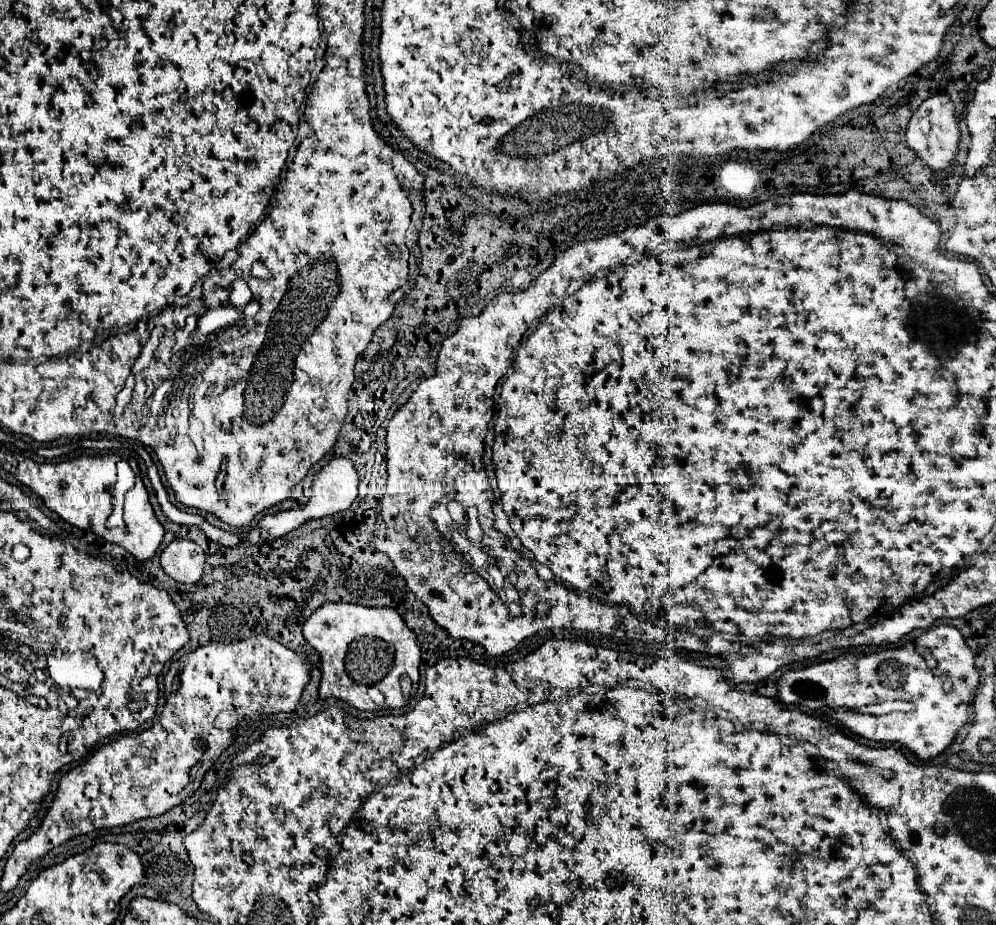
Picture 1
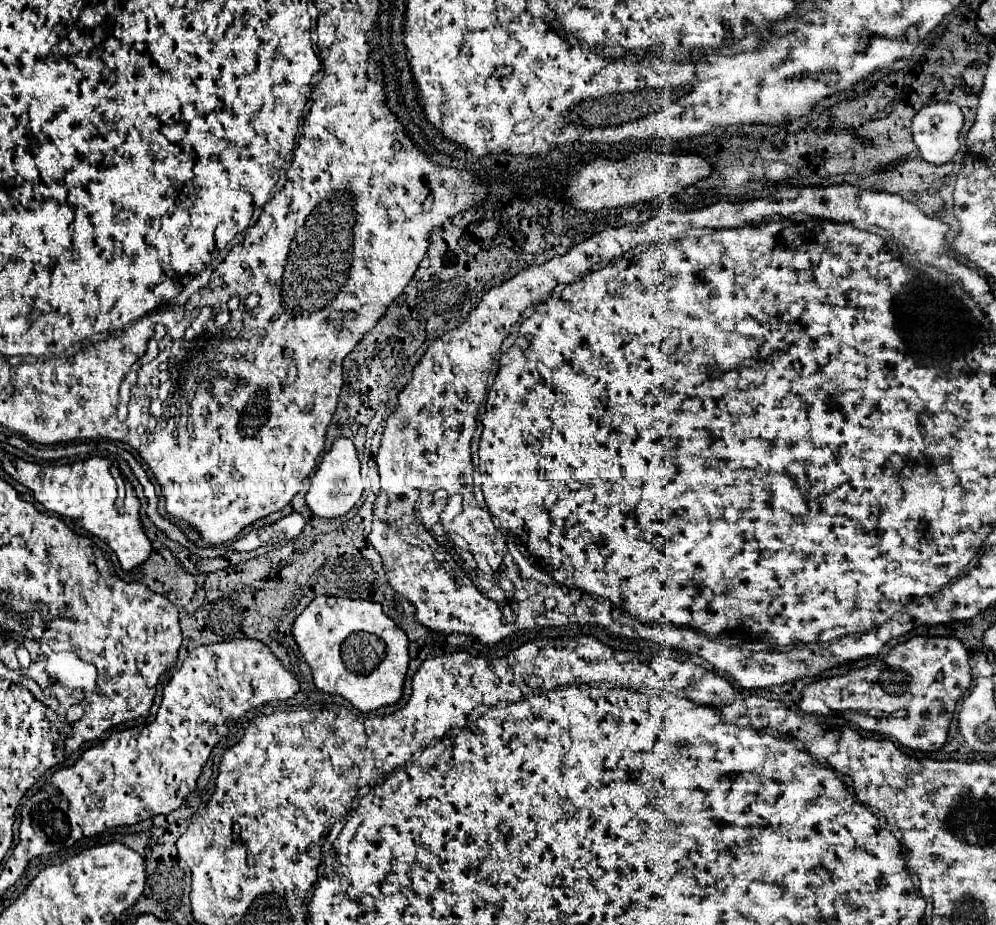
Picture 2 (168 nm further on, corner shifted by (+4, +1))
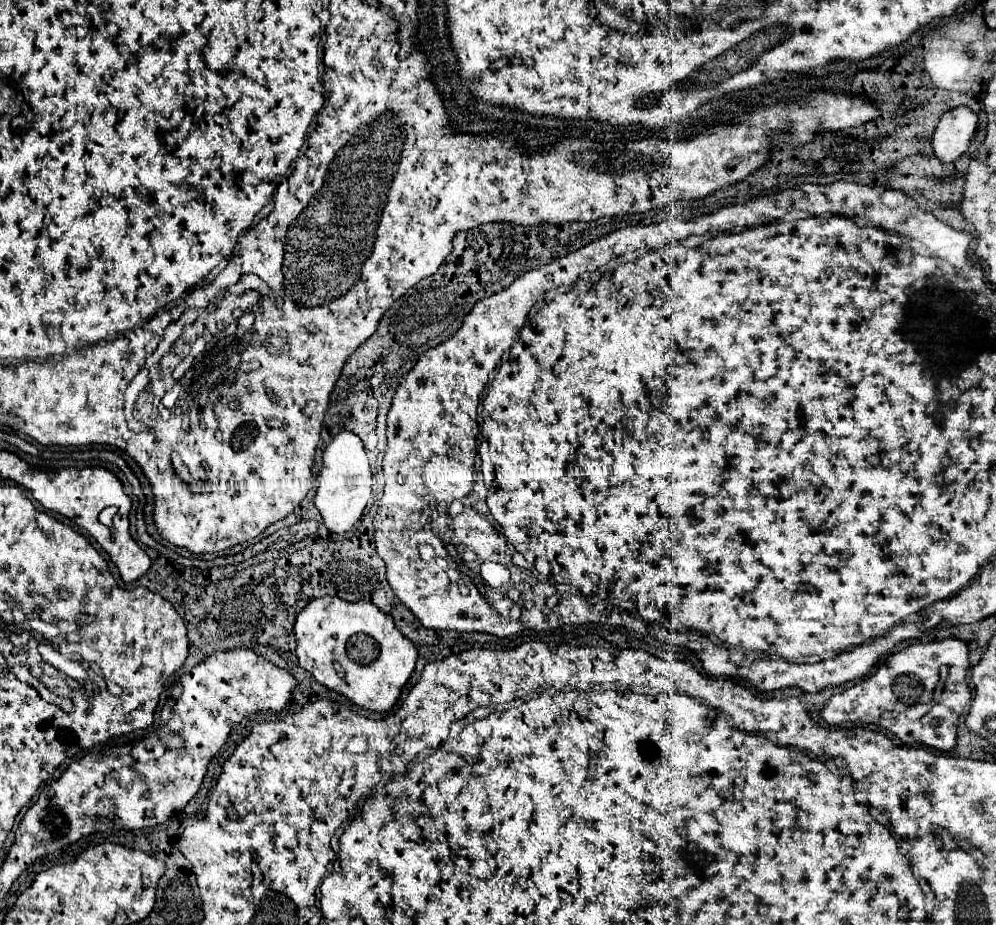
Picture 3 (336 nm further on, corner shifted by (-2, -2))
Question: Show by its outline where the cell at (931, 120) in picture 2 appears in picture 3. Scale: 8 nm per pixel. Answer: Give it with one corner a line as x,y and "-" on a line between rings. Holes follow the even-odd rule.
957,107
941,115
933,133
933,153
941,163
953,163
967,149
977,129
977,115
969,107

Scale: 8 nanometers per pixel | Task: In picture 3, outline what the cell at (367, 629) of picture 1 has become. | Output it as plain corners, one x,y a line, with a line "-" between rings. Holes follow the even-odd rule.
335,597
315,599
297,615
293,633
297,639
295,653
297,653
299,665
305,671
309,671
317,683
351,699
355,705
367,711
391,711
401,697
403,685
409,681
409,677
415,671
417,647
405,635
401,635
391,615
379,611
373,603
367,603
367,601
349,603

